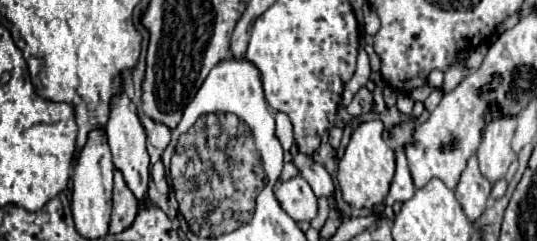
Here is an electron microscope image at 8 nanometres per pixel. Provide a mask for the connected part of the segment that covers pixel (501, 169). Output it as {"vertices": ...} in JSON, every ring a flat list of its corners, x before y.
{"vertices":[[497,108,491,110,489,124,483,132,483,140,477,150,479,170,491,184,505,178,511,162,517,160,517,154,511,148,515,126,517,126,515,118,503,116]]}

